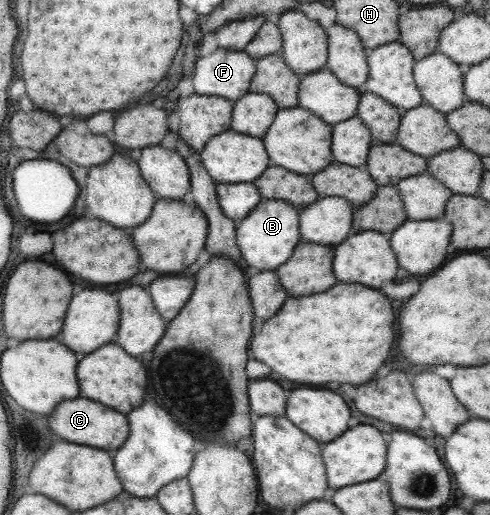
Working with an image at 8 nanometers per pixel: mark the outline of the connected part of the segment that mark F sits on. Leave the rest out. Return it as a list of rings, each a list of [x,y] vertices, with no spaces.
[[[219,48],[194,61],[192,77],[195,94],[216,96],[236,101],[247,94],[256,60],[244,50]]]

